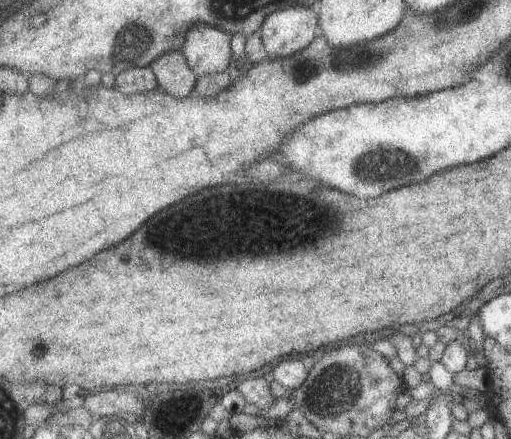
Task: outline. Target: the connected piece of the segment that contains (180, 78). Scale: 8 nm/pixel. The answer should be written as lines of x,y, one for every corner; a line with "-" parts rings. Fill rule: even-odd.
183,50
164,54
153,63
161,87
176,97
188,97
196,92
200,77
190,65

